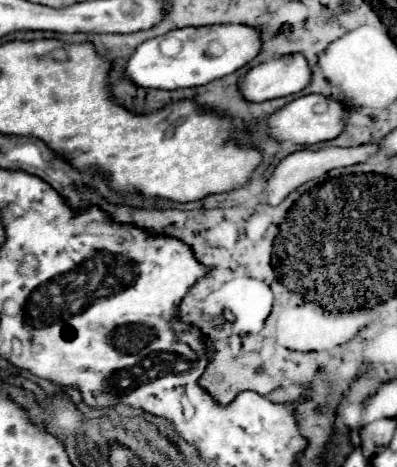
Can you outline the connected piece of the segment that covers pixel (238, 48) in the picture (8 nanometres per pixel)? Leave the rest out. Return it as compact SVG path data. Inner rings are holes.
M228 24L204 28L180 28L142 42L124 64L124 78L142 88L192 88L236 72L260 52L260 32L256 28Z

